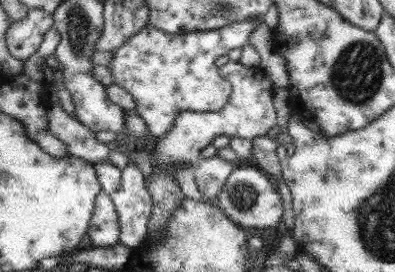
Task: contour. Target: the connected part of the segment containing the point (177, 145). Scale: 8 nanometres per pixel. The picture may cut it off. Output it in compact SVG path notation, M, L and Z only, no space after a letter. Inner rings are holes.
M229 61L220 67L220 75L231 84L228 102L216 112L182 111L176 116L174 126L168 136L162 136L154 148L154 172L145 176L147 191L152 197L152 212L147 224L145 242L155 242L157 234L165 228L167 220L183 202L185 194L175 179L175 164L179 162L198 162L198 155L218 136L253 140L256 136L265 136L276 126L276 109L272 105L273 86L270 78L260 69L246 67L240 62Z

